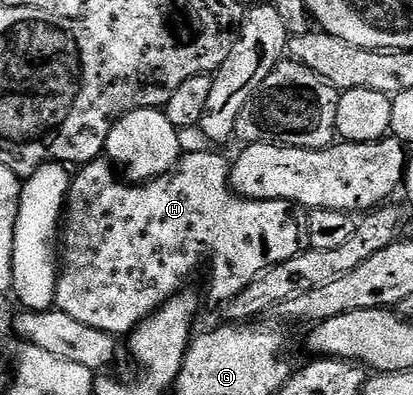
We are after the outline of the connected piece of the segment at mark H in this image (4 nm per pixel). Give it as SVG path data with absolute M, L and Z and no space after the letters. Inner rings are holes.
M211 150L200 154L185 154L163 176L145 182L127 182L120 178L119 173L102 158L81 165L73 173L70 181L70 192L66 195L64 223L60 228L60 240L64 247L60 252L58 285L54 291L57 311L76 318L76 322L84 322L84 326L92 326L92 330L104 330L112 333L115 338L122 338L122 335L125 337L127 334L133 333L139 325L149 321L150 317L183 287L181 284L201 266L202 260L210 259L210 296L218 303L218 306L224 306L232 298L236 298L236 294L240 294L240 290L244 290L244 286L248 286L248 282L252 282L260 274L264 274L264 270L268 270L280 262L288 262L288 258L303 251L307 213L299 205L287 200L247 200L246 197L238 195L233 188L224 183L224 164L222 168L222 160L216 152Z

